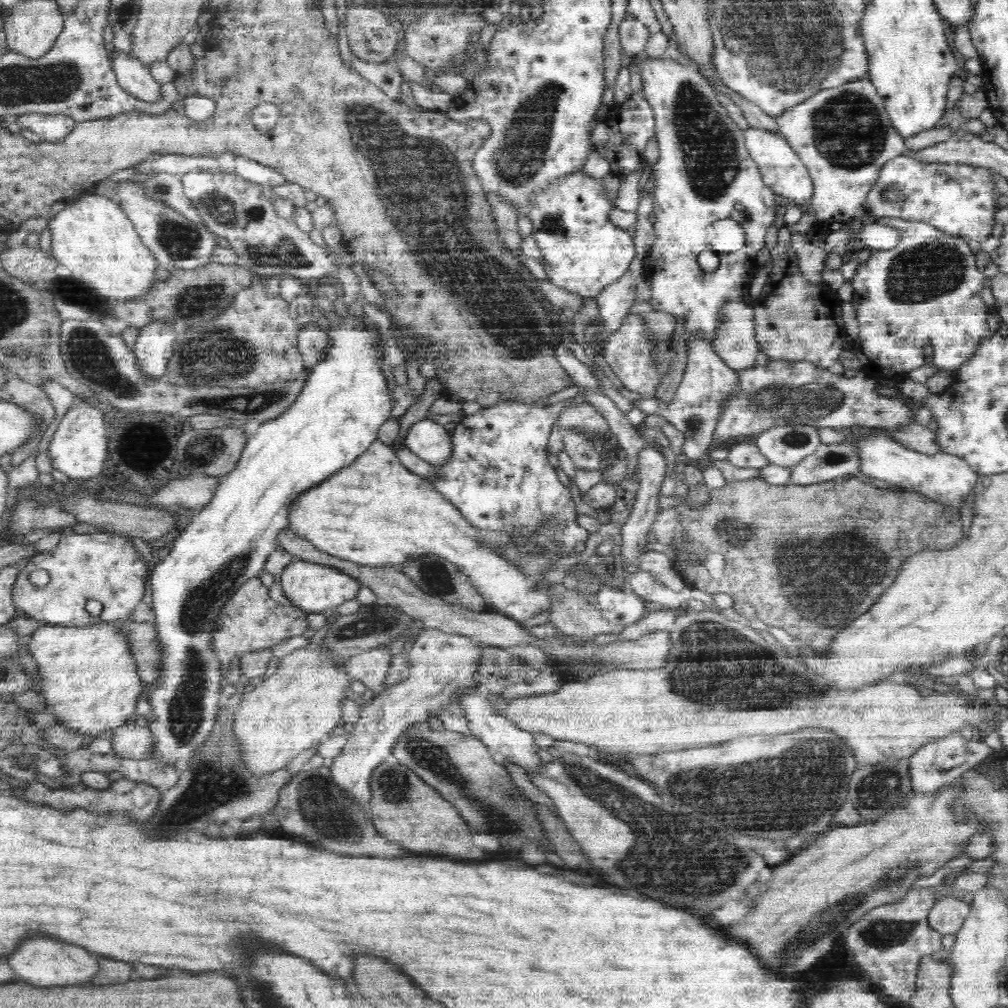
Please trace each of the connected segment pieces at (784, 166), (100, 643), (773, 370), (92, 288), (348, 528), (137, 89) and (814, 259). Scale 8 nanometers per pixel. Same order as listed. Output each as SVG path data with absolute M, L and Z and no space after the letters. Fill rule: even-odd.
M748 127L743 130L745 145L750 153L758 172L762 173L762 180L774 194L784 196L786 203L792 205L804 205L804 202L811 206L814 187L810 178L809 170L804 166L798 153L790 146L790 143L781 135L780 132L755 129Z
M98 622L91 623L90 626L60 626L60 625L46 625L38 627L29 636L28 650L38 665L38 676L31 678L31 682L34 682L36 689L44 697L46 701L46 713L54 715L56 717L57 725L66 727L70 731L74 731L76 735L85 735L88 738L93 739L97 736L103 736L108 732L112 732L114 729L125 726L127 719L130 719L135 714L138 701L142 698L146 698L147 688L146 684L142 682L142 679L137 675L136 663L132 658L130 647L128 644L127 636L121 631L125 622Z
M768 359L765 366L737 372L737 387L725 402L716 428L713 442L721 445L726 440L760 434L774 426L784 424L812 426L816 428L848 428L848 426L872 426L898 428L914 424L912 406L906 401L876 393L877 380L862 371L854 377L834 374L820 369L810 362L774 362Z
M92 191L87 192L69 201L66 208L50 220L48 228L52 235L52 257L58 264L64 264L72 270L72 279L54 281L54 303L78 304L85 301L93 302L95 299L97 306L100 295L112 301L131 301L148 293L148 290L156 284L157 260L149 248L142 243L134 224L116 200L97 195Z
M376 439L365 453L345 467L346 470L340 469L334 473L334 478L328 477L322 481L322 486L316 486L314 490L310 490L310 494L302 494L302 498L298 498L294 506L289 506L288 529L328 554L361 565L397 566L413 560L414 557L420 558L434 553L460 568L474 583L478 592L492 600L496 612L502 612L520 623L532 614L550 608L550 598L546 596L546 592L538 592L536 588L538 582L528 578L530 574L522 574L521 570L500 552L506 545L511 545L508 544L510 535L498 530L484 531L468 522L452 502L442 497L433 483L402 466L397 454L388 445Z
M113 53L111 57L117 83L126 92L146 102L154 102L159 97L161 84L146 65L126 53Z
M793 230L791 232L791 241L796 255L798 255L798 266L801 267L802 275L810 279L810 285L819 286L822 280L824 270L824 260L829 254L826 254L822 248L813 246L807 238L807 233L800 233Z

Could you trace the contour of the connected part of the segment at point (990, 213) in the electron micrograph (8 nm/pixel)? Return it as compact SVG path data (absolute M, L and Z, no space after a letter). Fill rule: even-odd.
M900 155L882 166L877 182L867 194L867 202L873 219L900 218L908 221L922 221L956 237L964 236L967 241L981 243L988 238L996 218L998 192L990 182L992 169L984 166L970 166L969 163L922 162ZM888 188L898 189L904 198L886 202L881 194Z

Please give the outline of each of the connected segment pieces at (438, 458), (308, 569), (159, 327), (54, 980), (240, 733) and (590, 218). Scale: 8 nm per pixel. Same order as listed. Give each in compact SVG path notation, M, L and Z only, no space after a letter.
M431 419L414 423L408 430L404 444L414 454L432 465L444 465L453 456L453 439L450 432Z
M295 561L283 568L281 585L285 596L291 604L307 613L327 614L346 600L354 600L362 584L350 575L334 567L322 566L318 563Z
M155 320L139 329L133 352L146 377L157 379L163 376L176 339L174 325L166 321Z
M26 938L18 950L5 958L14 972L26 983L39 987L67 987L68 985L91 985L92 978L101 972L99 957L80 946L68 946L56 938Z
M309 646L293 650L288 656L279 660L275 674L264 679L260 684L253 683L250 689L242 692L239 706L234 710L234 731L237 732L237 742L241 743L246 760L246 768L254 770L254 774L270 774L274 770L284 769L303 751L319 744L332 735L337 726L342 723L342 700L344 688L350 684L350 677L332 664L332 656L322 656L319 649Z
M583 168L570 178L562 178L562 182L554 182L550 190L542 190L542 194L534 194L534 202L530 202L530 210L522 210L532 223L532 238L538 243L542 253L542 266L550 283L568 292L582 296L596 297L608 286L618 282L628 271L630 263L637 256L634 240L627 230L615 226L609 218L615 208L616 197L610 197L600 178L592 178L584 173Z

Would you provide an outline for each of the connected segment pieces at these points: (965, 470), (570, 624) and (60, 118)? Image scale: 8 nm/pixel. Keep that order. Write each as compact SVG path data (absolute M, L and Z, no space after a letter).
M874 431L846 443L857 447L857 454L861 459L859 471L862 474L895 484L896 490L917 492L950 509L953 509L953 506L950 506L952 502L960 502L972 490L972 486L977 485L979 474L974 472L962 457L944 452L938 456L922 454L898 443L892 435L884 431Z
M562 583L553 584L555 588L549 618L561 633L574 643L593 642L597 634L620 633L624 630L621 624L608 622L599 611L576 593L566 589Z
M30 113L17 115L17 123L21 128L40 135L43 141L58 142L71 133L77 121L66 115Z

